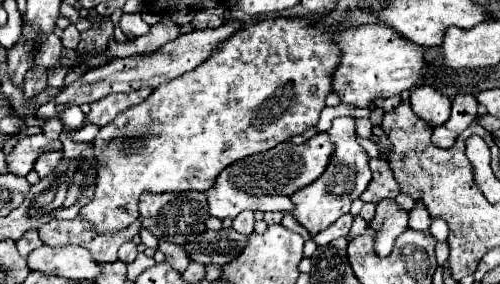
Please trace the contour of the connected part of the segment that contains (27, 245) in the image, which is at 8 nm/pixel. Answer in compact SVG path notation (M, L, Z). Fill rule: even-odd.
M29 230L29 232L25 232L25 234L17 240L17 250L19 250L19 254L23 254L25 258L29 256L29 252L33 252L33 250L39 248L39 246L43 246L43 242L39 240L37 230Z

